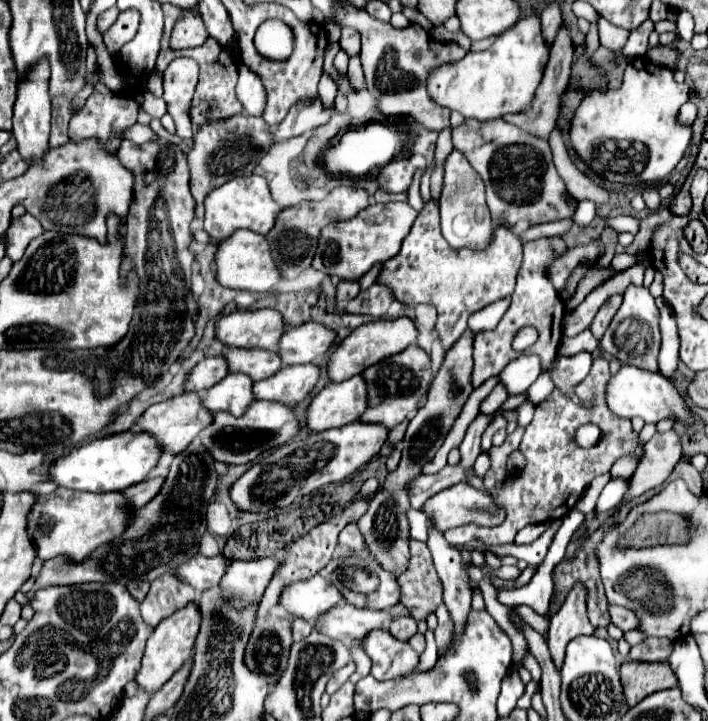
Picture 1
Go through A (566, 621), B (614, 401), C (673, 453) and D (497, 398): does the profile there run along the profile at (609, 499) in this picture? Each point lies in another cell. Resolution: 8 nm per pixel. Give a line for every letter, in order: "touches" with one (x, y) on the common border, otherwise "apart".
A: apart
B: apart
C: touches (625, 491)
D: apart

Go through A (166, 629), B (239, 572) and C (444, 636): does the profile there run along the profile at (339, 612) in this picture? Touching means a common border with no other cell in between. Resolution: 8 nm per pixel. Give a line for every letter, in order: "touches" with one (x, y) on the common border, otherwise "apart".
A: apart
B: apart
C: apart

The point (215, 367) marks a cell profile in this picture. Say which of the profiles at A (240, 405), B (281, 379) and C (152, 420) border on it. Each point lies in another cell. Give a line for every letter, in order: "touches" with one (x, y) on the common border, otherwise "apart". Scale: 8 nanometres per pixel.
A: touches (215, 384)
B: apart
C: touches (192, 391)

